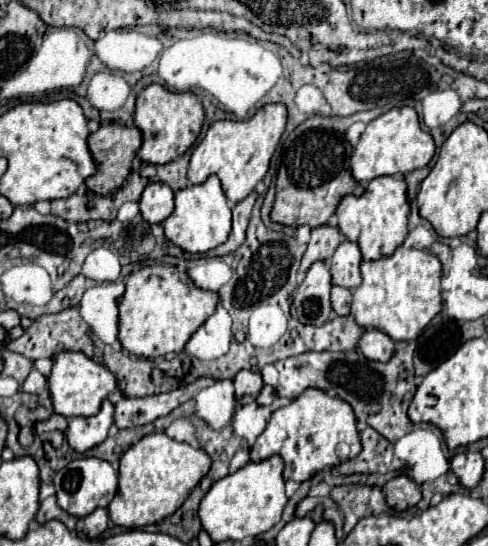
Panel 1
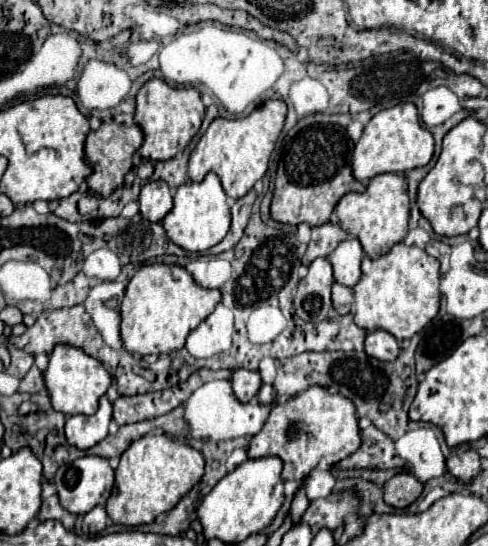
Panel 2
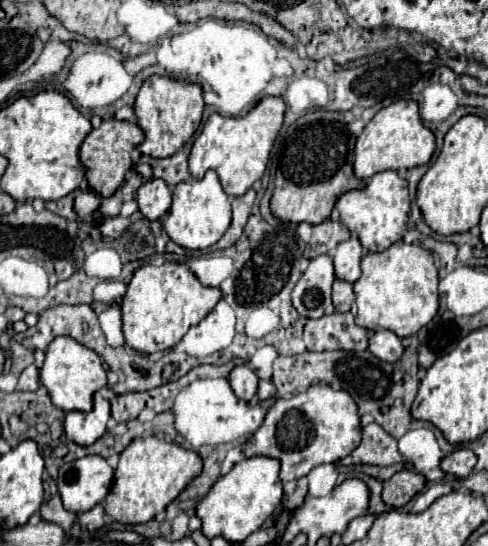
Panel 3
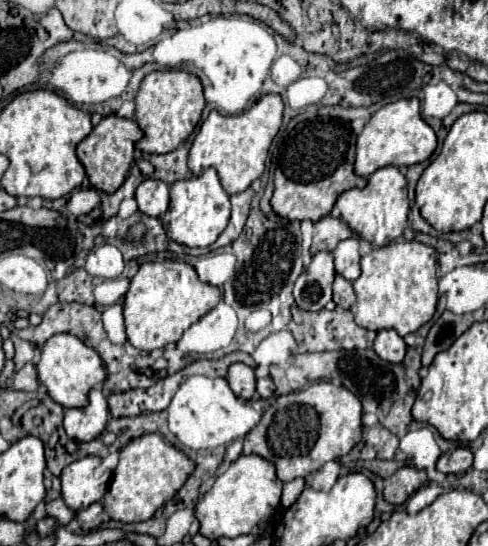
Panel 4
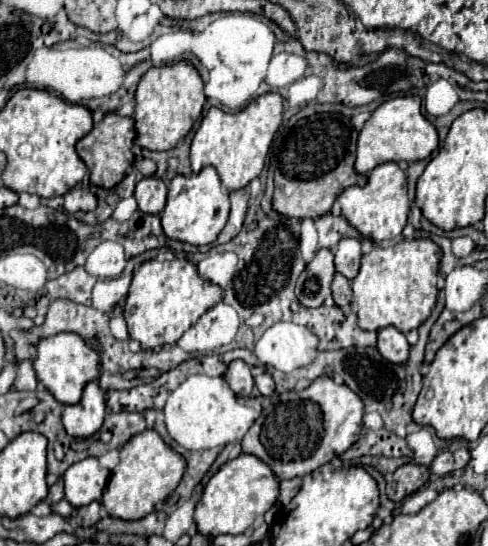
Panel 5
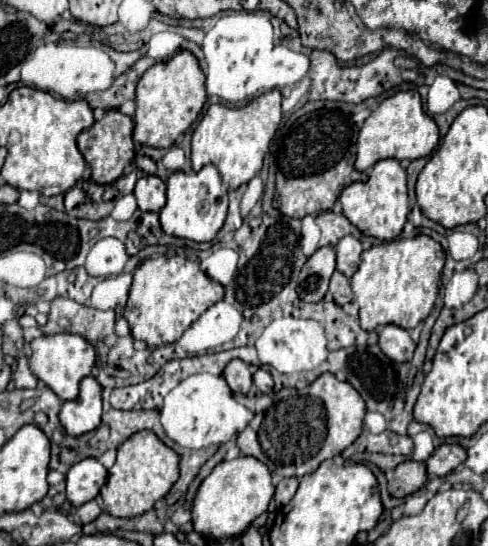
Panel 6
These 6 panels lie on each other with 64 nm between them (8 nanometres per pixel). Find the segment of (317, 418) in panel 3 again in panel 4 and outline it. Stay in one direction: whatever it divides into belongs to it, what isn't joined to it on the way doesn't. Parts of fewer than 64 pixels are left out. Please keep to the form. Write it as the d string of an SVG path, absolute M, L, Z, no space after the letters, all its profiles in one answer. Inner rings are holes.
M328 380L310 382L298 392L278 398L278 404L268 408L260 422L244 438L244 454L258 454L276 466L282 482L322 468L328 460L338 460L348 454L362 438L362 404L344 386L334 386Z

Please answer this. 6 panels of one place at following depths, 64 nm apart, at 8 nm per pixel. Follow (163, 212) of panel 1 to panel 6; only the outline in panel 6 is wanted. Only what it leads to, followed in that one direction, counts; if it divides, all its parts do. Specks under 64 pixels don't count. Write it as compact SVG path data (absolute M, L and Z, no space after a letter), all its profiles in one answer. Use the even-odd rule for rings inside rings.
M150 174L150 176L142 176L136 182L134 188L134 196L138 200L138 208L140 210L148 210L148 212L160 212L166 204L166 184L162 178Z

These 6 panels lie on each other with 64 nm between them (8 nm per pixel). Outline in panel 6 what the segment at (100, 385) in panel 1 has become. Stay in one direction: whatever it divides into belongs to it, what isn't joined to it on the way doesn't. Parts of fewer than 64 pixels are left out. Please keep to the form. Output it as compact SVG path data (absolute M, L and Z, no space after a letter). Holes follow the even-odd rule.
M54 334L54 336L38 336L30 344L30 370L44 382L48 384L60 400L74 400L78 396L78 382L90 374L94 362L96 362L96 352L88 340L84 340L78 334Z

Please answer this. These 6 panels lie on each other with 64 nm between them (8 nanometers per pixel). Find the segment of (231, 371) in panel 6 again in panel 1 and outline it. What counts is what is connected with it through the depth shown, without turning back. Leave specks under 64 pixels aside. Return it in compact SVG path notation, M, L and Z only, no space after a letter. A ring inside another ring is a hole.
M240 370L234 376L234 388L236 388L236 400L240 404L250 404L256 400L262 388L262 376L260 372L250 372L250 370Z

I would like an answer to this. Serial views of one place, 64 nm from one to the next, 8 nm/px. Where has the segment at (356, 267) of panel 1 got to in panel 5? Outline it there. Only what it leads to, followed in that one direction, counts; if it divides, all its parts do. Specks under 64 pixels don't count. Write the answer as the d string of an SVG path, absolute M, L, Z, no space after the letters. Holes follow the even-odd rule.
M356 238L340 240L340 244L336 244L336 248L334 248L334 256L336 256L334 258L336 272L340 272L348 280L352 280L360 270L360 258L362 258L360 242Z

